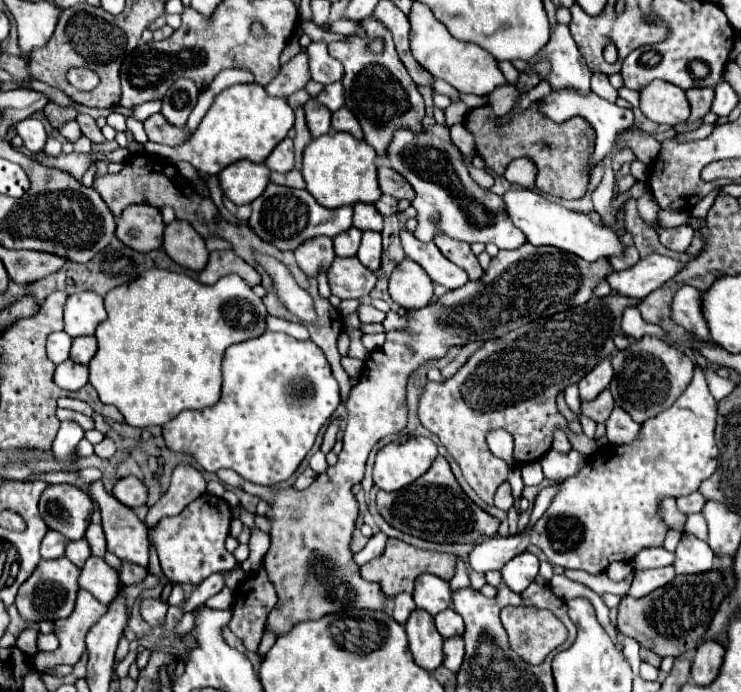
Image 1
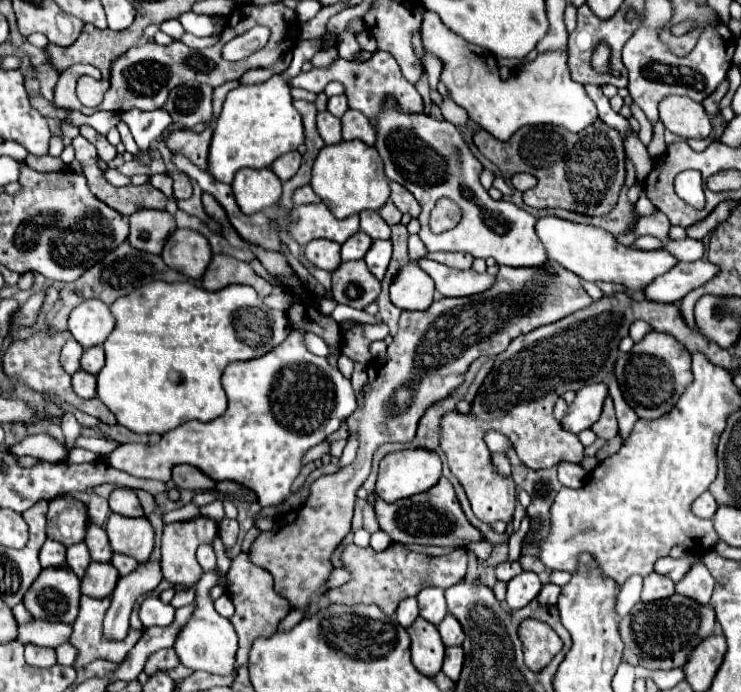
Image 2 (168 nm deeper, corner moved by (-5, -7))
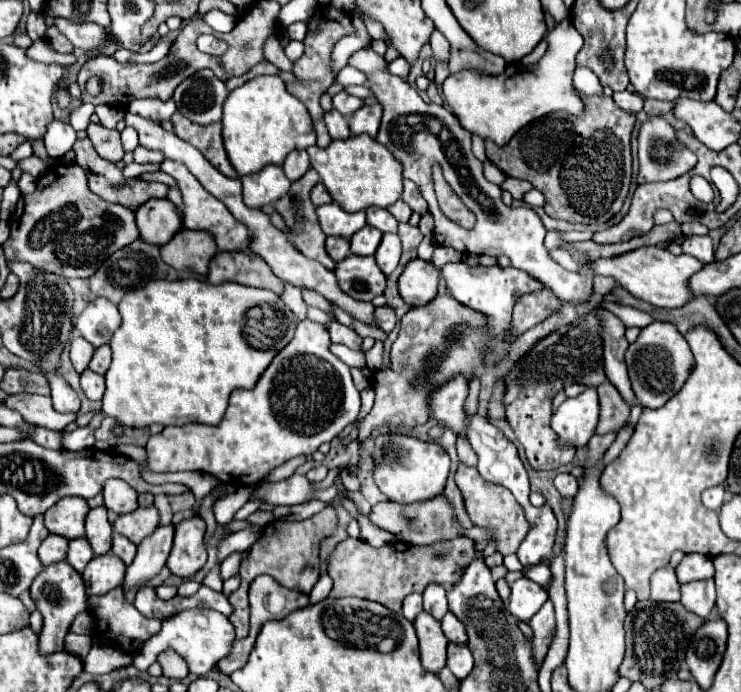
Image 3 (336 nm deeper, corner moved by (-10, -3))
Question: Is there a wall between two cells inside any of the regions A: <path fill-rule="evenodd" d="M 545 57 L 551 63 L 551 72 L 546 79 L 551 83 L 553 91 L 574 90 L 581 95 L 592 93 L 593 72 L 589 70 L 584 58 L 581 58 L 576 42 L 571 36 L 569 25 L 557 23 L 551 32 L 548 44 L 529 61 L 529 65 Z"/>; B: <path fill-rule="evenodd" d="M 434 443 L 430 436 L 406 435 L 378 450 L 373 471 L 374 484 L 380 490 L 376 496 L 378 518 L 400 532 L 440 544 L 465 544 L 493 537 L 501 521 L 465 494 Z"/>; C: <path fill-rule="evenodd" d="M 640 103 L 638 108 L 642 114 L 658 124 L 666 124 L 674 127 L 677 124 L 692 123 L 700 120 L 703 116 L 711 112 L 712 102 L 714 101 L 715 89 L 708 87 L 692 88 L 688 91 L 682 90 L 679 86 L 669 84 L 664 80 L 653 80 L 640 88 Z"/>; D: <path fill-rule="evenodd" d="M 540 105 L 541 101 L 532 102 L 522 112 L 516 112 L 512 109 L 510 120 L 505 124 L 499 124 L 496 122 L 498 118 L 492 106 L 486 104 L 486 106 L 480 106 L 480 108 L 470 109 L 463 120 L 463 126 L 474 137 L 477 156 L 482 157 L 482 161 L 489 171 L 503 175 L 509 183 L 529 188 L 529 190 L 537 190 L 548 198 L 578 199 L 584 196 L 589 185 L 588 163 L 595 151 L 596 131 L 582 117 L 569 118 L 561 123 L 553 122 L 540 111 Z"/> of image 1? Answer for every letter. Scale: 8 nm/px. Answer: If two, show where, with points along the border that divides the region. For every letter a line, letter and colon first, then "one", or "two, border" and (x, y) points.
A: one
B: two, border (439, 455), (414, 481), (393, 491), (380, 490)
C: two, border (685, 91), (685, 98), (690, 109), (689, 115), (686, 118), (687, 121)
D: two, border (503, 175), (505, 168), (514, 159), (527, 158), (535, 165), (536, 189)

